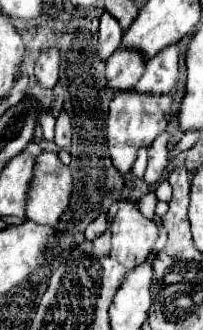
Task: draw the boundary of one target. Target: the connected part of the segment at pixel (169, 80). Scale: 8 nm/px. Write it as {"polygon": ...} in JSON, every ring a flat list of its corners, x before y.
{"polygon":[[168,46,166,50,158,52,154,58,146,62,146,70,138,84,134,86,136,92,142,94,168,94,174,90,178,80,178,46]]}

